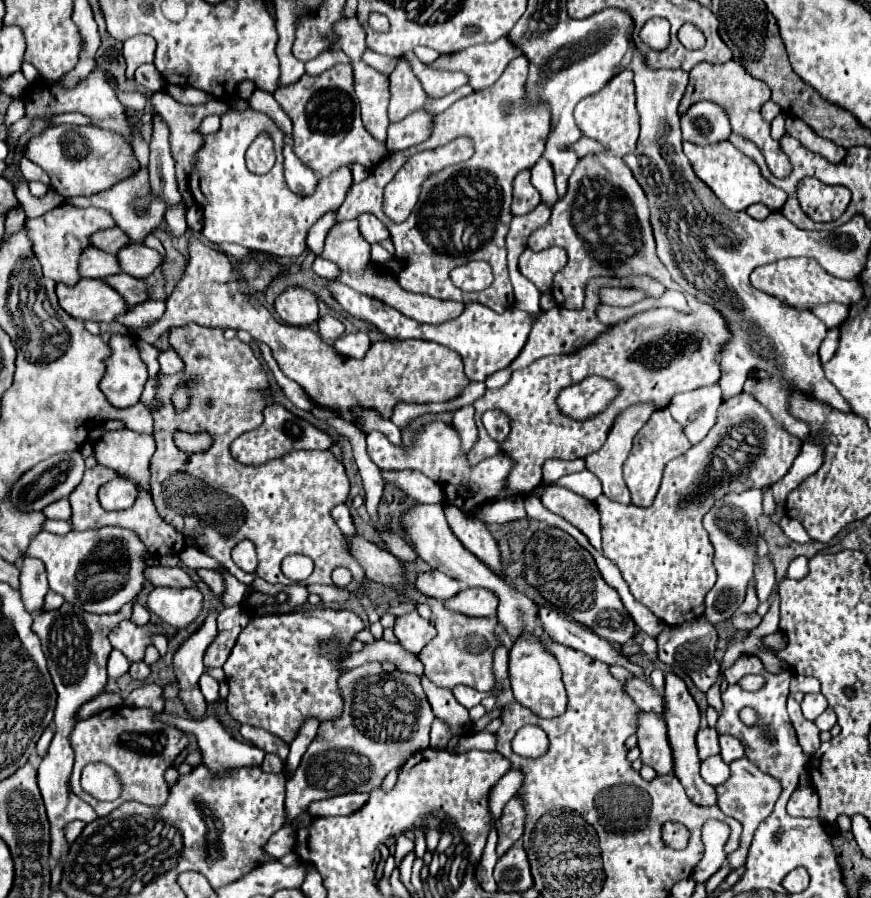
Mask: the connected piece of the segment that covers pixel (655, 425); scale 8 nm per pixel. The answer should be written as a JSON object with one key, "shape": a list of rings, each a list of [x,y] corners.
{"shape":[[[660,408],[656,410],[648,424],[644,424],[644,428],[640,428],[638,432],[638,440],[634,442],[634,448],[628,456],[628,460],[624,462],[624,480],[626,480],[626,486],[632,494],[632,502],[634,504],[640,504],[640,506],[648,506],[652,504],[656,492],[658,492],[658,486],[660,486],[660,480],[662,480],[662,472],[664,472],[664,466],[672,460],[672,458],[678,458],[682,456],[692,444],[688,442],[688,438],[684,436],[680,424],[670,416],[668,408]]]}

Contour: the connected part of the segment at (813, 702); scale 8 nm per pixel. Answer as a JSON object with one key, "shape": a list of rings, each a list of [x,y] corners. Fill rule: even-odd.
{"shape":[[[820,692],[818,694],[806,694],[802,700],[802,714],[808,720],[816,720],[816,716],[822,714],[826,708],[828,708],[828,702]]]}

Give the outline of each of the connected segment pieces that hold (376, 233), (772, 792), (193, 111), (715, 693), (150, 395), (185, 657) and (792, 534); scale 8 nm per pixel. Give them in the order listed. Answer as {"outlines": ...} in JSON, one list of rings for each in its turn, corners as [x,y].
{"outlines":[[[[364,214],[364,216],[358,218],[358,222],[360,222],[360,232],[362,232],[362,236],[364,236],[370,244],[374,244],[374,242],[382,242],[382,240],[390,238],[388,228],[386,228],[376,216],[368,216],[368,214]]],[[[740,758],[740,760],[734,760],[730,764],[730,778],[728,778],[728,784],[720,784],[716,786],[716,792],[718,792],[718,808],[726,814],[726,816],[732,816],[736,818],[740,824],[742,824],[742,840],[740,840],[740,848],[732,854],[728,854],[728,862],[732,868],[740,868],[746,864],[746,856],[748,856],[748,848],[750,848],[750,842],[752,842],[752,836],[754,836],[754,830],[758,828],[758,824],[762,820],[766,820],[772,810],[774,810],[774,804],[782,792],[782,786],[780,786],[780,780],[776,780],[774,776],[762,772],[756,764],[752,764],[748,758]]],[[[160,90],[156,92],[152,98],[150,98],[150,104],[154,104],[154,110],[166,120],[166,124],[170,126],[170,146],[172,146],[172,158],[176,162],[176,178],[178,178],[178,190],[180,194],[188,200],[188,206],[194,202],[190,192],[188,192],[188,186],[186,186],[186,178],[188,174],[192,172],[192,160],[194,160],[194,154],[202,142],[202,134],[198,134],[198,124],[202,122],[202,118],[210,116],[210,114],[218,114],[222,116],[224,112],[228,112],[228,104],[220,102],[220,100],[208,100],[206,104],[200,104],[200,106],[184,106],[180,102],[176,102],[168,92]]],[[[720,676],[720,680],[718,680],[718,684],[716,686],[712,686],[708,692],[706,692],[706,696],[708,696],[708,704],[720,714],[722,712],[722,698],[720,698],[720,682],[722,682],[722,676]]],[[[156,376],[148,380],[148,384],[146,384],[144,392],[142,392],[142,398],[140,398],[140,402],[142,402],[142,404],[146,404],[148,408],[154,408],[154,406],[156,406],[156,398],[154,398],[154,390],[156,390]]],[[[216,612],[208,616],[204,626],[192,634],[180,650],[174,654],[174,672],[180,682],[180,698],[186,702],[186,710],[192,712],[192,716],[200,718],[206,710],[206,700],[202,692],[198,690],[198,678],[204,672],[204,652],[216,638]]],[[[782,518],[780,526],[784,530],[784,534],[794,540],[794,542],[810,542],[812,538],[808,536],[808,532],[804,532],[804,526],[798,520],[790,520],[790,518]]]]}

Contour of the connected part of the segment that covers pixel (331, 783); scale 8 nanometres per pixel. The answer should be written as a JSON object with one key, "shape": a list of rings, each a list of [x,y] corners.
{"shape":[[[368,662],[340,678],[344,716],[332,724],[320,724],[316,738],[302,756],[300,768],[286,784],[288,820],[300,816],[310,802],[348,792],[372,792],[386,774],[408,756],[430,746],[430,724],[434,720],[428,698],[416,674],[384,674],[380,662]]]}

